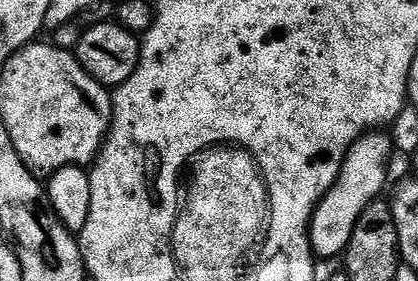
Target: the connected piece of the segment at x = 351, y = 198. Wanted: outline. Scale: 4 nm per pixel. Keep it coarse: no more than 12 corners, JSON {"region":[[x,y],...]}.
{"region":[[392,136],[352,142],[312,214],[312,249],[343,256],[358,217],[381,198]]}

